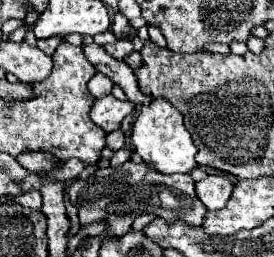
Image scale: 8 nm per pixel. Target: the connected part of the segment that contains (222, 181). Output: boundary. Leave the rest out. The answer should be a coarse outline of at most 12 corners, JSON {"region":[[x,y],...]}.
{"region":[[208,175],[196,191],[208,211],[228,203],[234,183],[226,175]]}

